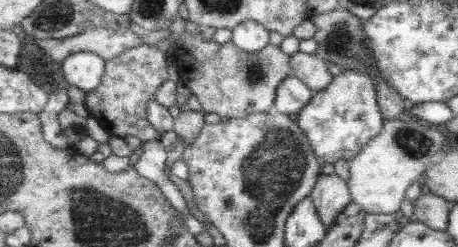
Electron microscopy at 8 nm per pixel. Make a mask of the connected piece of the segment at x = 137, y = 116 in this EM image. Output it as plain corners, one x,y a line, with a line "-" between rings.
152,45
137,46
124,54
107,61
102,84
96,90
86,91
84,106
90,116
110,135
121,137
137,136
145,142
161,141
161,130
150,124
149,102
156,96
158,88
170,80
168,76
167,54

